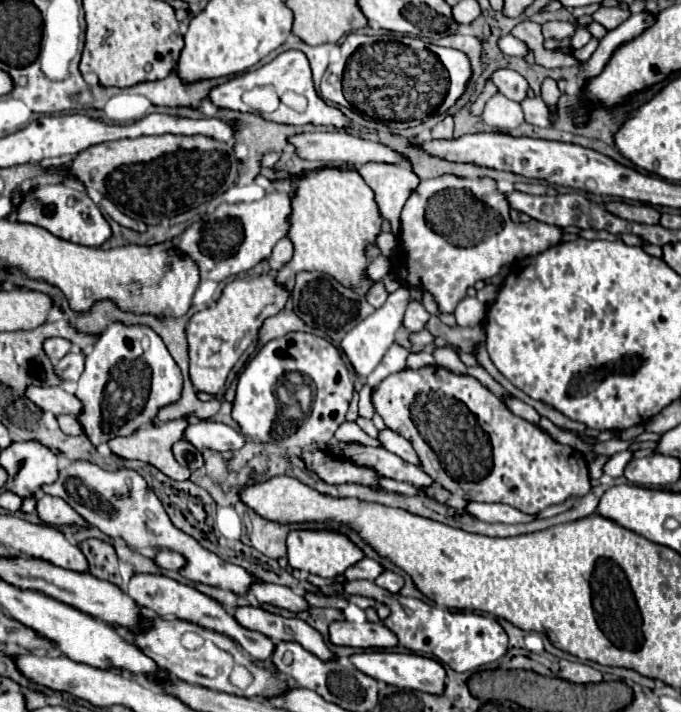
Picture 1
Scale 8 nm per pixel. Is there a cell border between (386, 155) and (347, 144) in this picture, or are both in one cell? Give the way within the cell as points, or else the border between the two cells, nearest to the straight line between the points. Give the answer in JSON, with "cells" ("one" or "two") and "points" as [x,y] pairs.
{"cells":"one","points":[[367,154]]}

